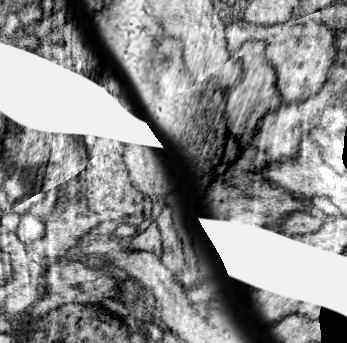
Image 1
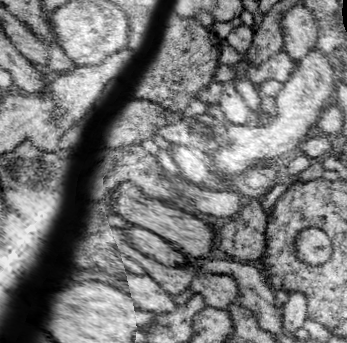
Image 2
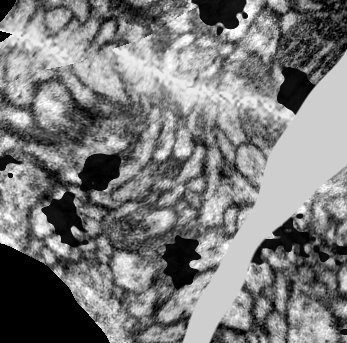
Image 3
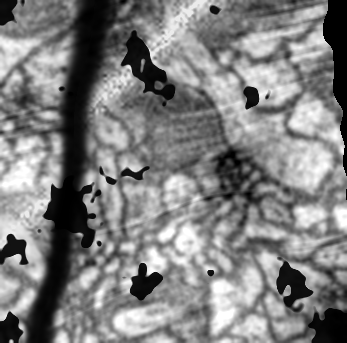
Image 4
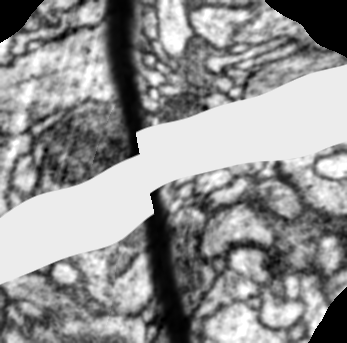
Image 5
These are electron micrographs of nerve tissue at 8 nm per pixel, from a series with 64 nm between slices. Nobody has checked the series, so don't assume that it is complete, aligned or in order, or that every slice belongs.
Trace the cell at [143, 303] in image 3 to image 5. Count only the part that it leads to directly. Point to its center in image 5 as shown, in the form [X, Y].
[212, 24]

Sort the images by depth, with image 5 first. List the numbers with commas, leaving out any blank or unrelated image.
5, 2, 1, 4, 3

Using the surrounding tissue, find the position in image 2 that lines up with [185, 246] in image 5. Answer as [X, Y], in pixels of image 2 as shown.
[126, 181]

